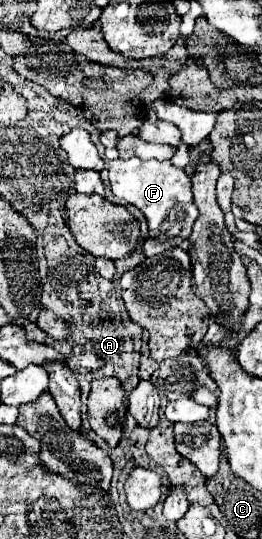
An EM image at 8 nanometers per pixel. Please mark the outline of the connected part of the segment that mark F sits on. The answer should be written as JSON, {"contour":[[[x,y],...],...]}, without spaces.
{"contour":[[[115,159],[109,161],[109,183],[115,197],[125,199],[129,205],[135,205],[149,223],[149,233],[143,243],[143,255],[159,255],[171,247],[179,247],[191,233],[199,211],[193,203],[193,191],[189,175],[183,169],[171,165],[171,161],[141,161],[141,159]]]}

